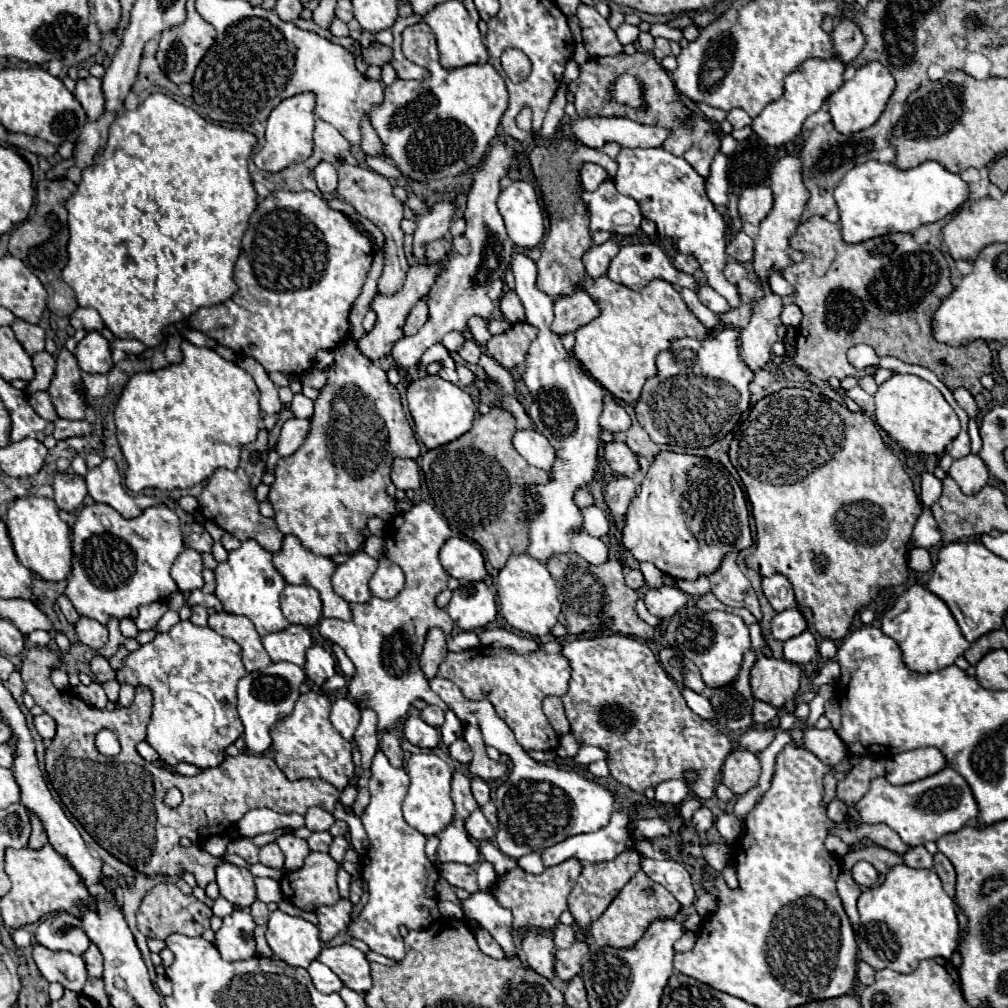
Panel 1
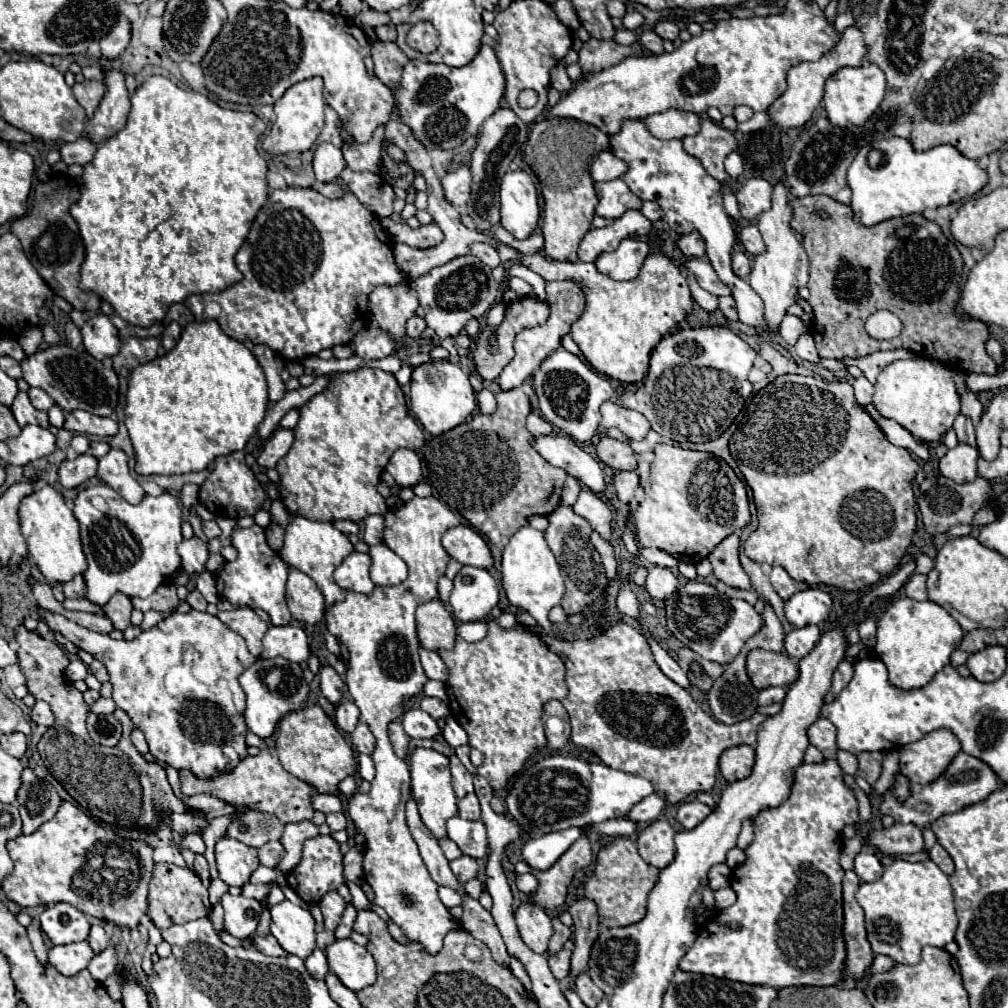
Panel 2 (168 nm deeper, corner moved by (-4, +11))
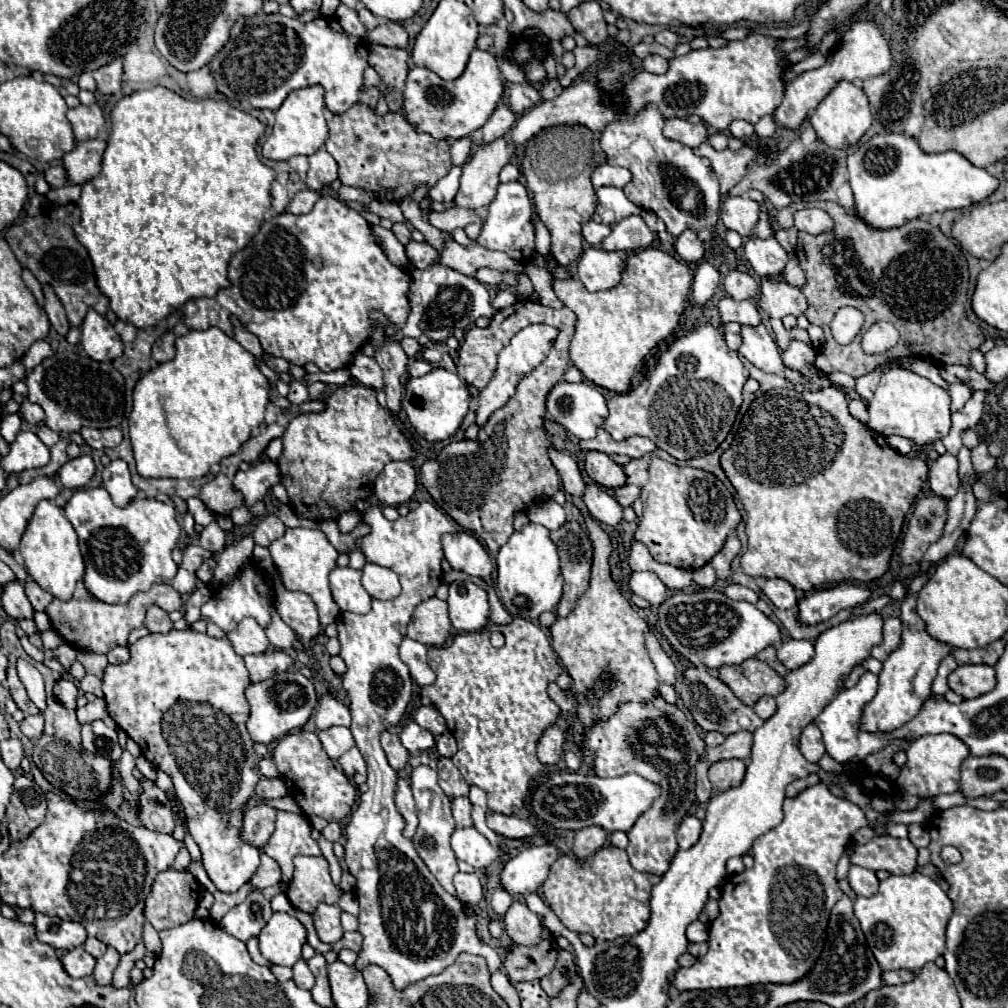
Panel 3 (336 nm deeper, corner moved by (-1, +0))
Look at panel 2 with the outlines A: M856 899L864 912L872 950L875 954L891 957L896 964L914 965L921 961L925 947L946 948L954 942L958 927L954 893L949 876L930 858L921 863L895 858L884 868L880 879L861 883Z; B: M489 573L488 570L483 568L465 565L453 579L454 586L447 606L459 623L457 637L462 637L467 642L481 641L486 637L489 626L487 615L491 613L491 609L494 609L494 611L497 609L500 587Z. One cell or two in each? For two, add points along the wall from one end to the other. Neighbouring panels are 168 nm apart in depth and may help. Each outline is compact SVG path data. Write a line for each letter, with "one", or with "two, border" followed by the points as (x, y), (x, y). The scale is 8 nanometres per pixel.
A: one
B: two, border (486, 621), (480, 619), (459, 623)

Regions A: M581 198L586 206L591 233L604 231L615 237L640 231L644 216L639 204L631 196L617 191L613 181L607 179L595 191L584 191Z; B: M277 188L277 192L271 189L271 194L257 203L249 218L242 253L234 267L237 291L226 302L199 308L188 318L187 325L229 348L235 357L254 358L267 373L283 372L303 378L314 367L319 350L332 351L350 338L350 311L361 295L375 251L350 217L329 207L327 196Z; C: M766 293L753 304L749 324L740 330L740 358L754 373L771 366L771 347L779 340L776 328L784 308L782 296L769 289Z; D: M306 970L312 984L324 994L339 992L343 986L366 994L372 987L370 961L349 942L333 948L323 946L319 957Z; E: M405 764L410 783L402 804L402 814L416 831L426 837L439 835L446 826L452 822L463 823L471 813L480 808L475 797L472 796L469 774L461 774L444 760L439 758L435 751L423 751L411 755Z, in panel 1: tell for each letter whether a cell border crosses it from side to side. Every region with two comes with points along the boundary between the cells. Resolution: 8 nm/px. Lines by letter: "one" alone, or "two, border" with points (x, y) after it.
A: one
B: one
C: one
D: two, border (316, 959), (324, 963), (345, 985)
E: two, border (455, 769), (449, 785), (449, 795), (453, 803), (453, 818), (455, 821)

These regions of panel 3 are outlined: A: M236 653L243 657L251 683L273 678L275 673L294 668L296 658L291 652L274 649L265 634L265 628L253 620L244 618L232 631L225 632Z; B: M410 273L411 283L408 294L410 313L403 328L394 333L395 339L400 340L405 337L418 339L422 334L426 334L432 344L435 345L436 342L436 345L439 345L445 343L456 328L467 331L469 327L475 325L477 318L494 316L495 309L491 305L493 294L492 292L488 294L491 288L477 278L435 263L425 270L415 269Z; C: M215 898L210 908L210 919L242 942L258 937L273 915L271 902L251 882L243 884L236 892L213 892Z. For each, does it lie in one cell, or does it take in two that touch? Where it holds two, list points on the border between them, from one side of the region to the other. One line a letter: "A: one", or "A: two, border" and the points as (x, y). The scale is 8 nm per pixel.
A: two, border (271, 647), (260, 653), (247, 654), (243, 657)
B: one
C: two, border (255, 889), (242, 901), (234, 905), (218, 923)

